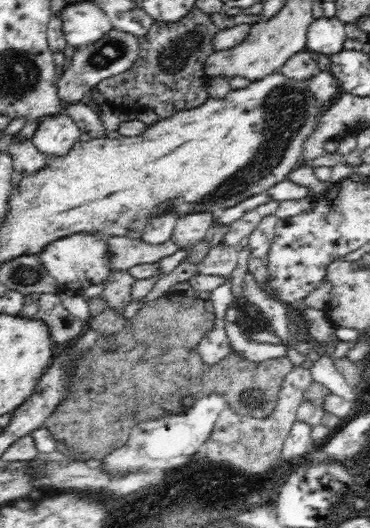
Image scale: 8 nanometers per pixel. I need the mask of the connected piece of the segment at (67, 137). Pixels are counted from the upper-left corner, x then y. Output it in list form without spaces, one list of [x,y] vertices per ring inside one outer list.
[[[46,115],[39,119],[31,139],[45,155],[63,155],[80,138],[80,133],[78,125],[68,115]]]

